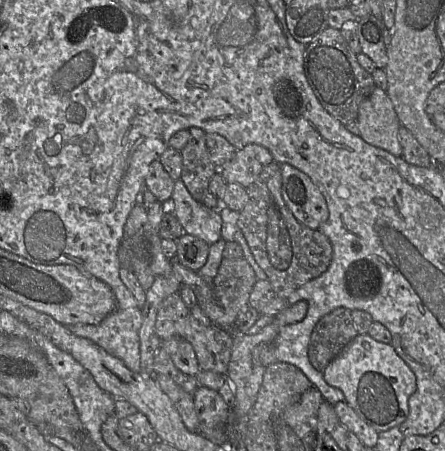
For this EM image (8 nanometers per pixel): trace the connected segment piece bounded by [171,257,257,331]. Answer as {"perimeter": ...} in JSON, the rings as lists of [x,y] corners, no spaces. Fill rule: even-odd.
{"perimeter":[[[243,257],[238,259],[223,258],[212,284],[208,284],[197,272],[185,268],[176,260],[171,261],[172,273],[180,281],[181,285],[189,287],[194,292],[197,305],[211,321],[211,324],[231,331],[234,328],[239,312],[248,305],[250,293],[257,281],[249,263]]]}

